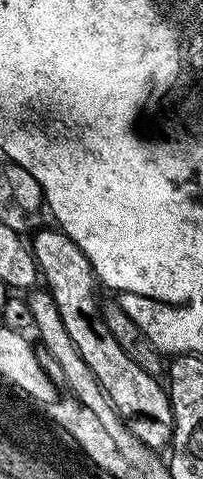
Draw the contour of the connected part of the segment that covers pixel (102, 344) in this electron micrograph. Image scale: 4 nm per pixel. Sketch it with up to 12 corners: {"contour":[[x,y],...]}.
{"contour":[[59,228],[30,241],[43,284],[141,445],[172,439],[172,403],[100,318],[86,255]]}

